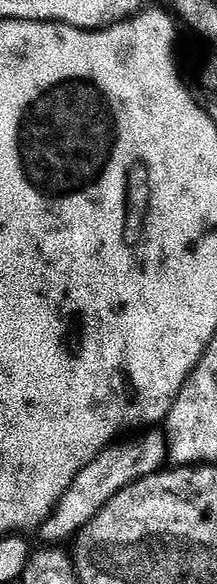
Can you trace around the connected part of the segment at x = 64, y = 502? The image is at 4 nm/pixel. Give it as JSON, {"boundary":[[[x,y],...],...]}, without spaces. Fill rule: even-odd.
{"boundary":[[[158,428],[151,429],[144,435],[146,436],[138,439],[137,442],[123,441],[109,445],[100,452],[98,458],[94,458],[93,462],[82,470],[82,473],[78,474],[78,477],[74,478],[70,489],[66,490],[51,512],[50,518],[38,530],[38,536],[41,536],[43,543],[60,544],[64,542],[62,540],[73,539],[86,523],[97,516],[99,510],[102,510],[114,494],[120,493],[127,485],[143,477],[152,476],[165,467],[168,460],[167,435]]]}

